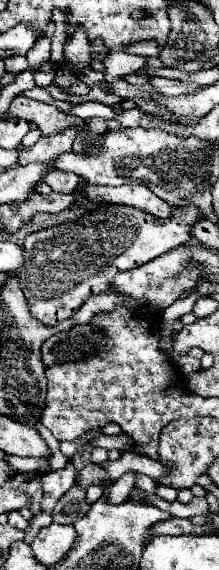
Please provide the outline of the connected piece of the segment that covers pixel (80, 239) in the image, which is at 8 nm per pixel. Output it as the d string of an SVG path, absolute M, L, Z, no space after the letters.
M107 203L107 205L97 207L95 211L87 211L85 215L81 215L75 221L65 221L61 225L41 229L41 231L27 235L25 243L23 243L23 259L25 261L23 261L23 267L17 271L17 277L19 277L19 285L25 293L25 299L29 303L31 315L47 327L53 327L59 321L69 319L85 303L85 299L89 295L105 293L117 273L139 267L179 245L185 245L193 235L191 233L193 223L197 223L201 219L203 219L203 215L201 215L199 207L191 207L191 205L187 205L187 207L171 205L171 219L161 221L141 209L135 209L129 205Z

